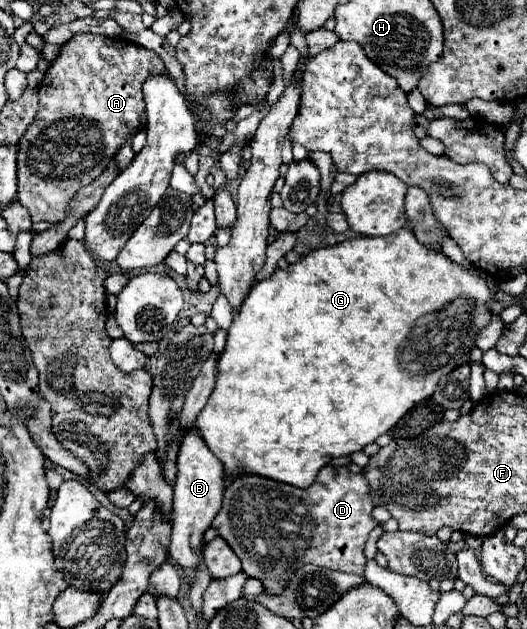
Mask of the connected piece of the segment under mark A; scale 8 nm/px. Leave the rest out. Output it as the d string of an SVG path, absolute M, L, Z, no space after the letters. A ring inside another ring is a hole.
M75 34L51 62L43 82L39 84L39 110L35 120L19 142L17 200L31 214L33 222L59 222L69 214L69 202L79 188L93 182L113 160L125 140L141 128L139 116L145 112L141 84L149 74L163 70L163 62L151 50L127 42L125 38L107 38L97 34Z

